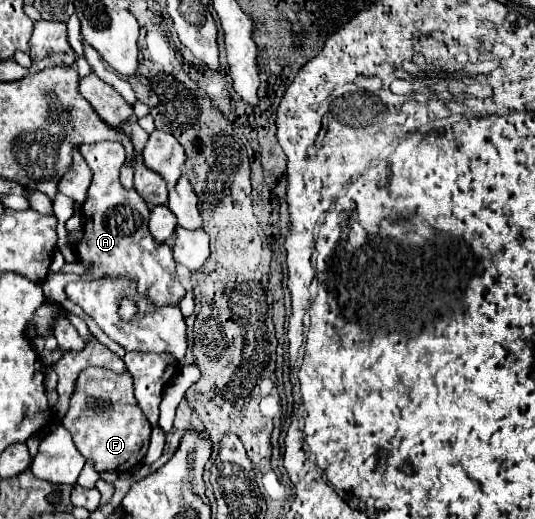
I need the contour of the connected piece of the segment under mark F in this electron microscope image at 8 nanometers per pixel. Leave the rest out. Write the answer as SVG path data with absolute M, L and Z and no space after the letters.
M97 366L85 368L75 380L71 404L61 424L71 432L75 446L85 456L85 460L93 462L97 472L111 470L125 474L145 458L149 448L151 424L135 402L129 372L117 374Z

